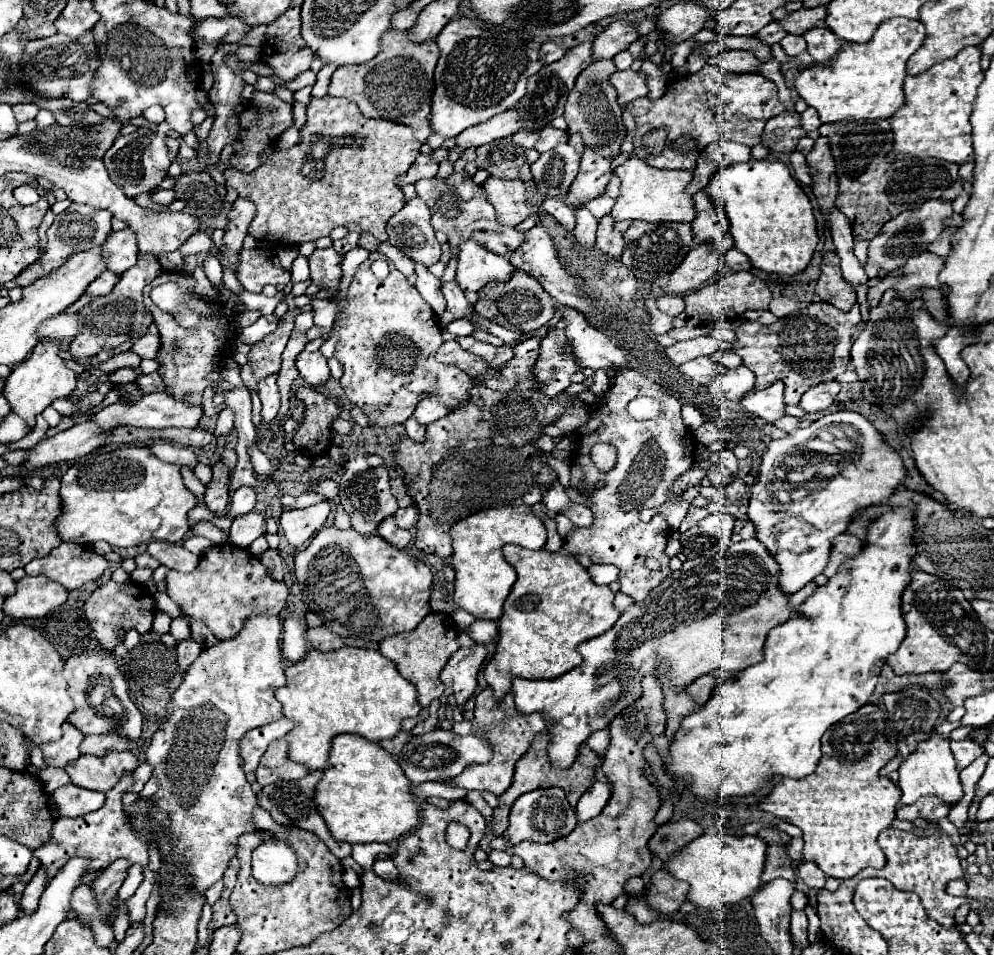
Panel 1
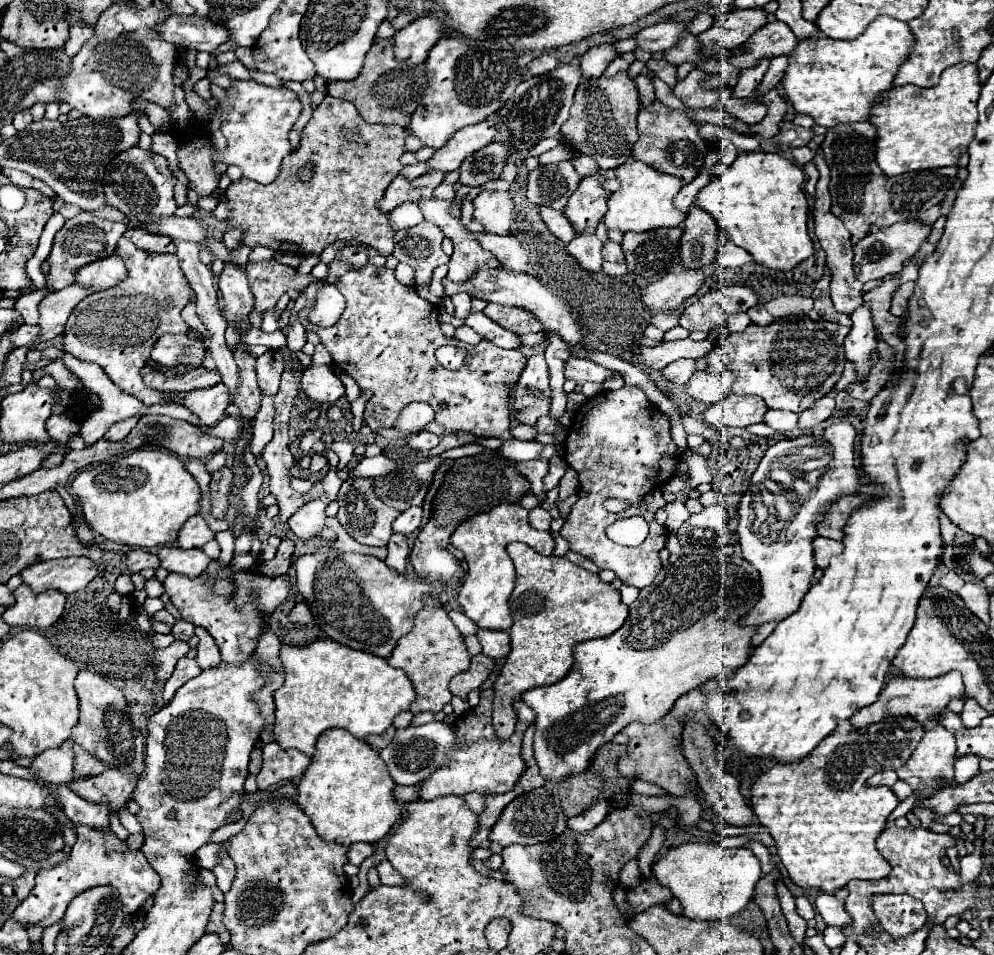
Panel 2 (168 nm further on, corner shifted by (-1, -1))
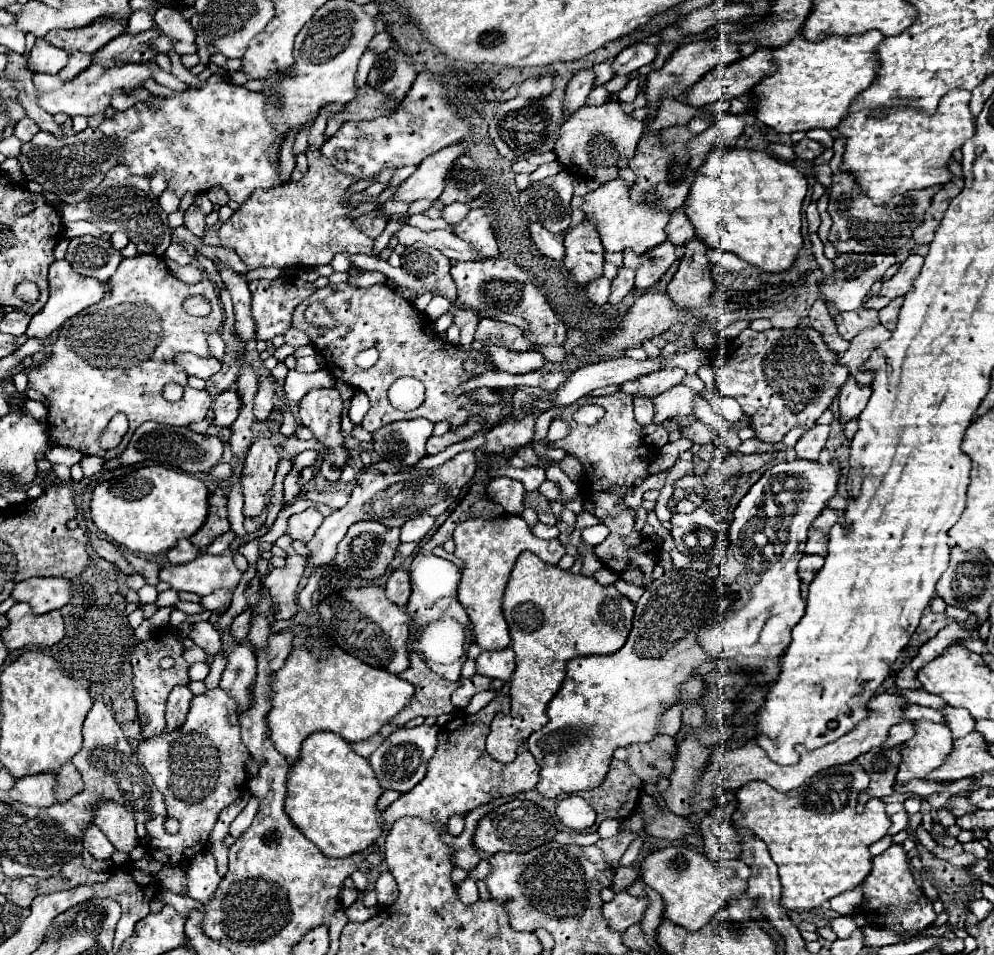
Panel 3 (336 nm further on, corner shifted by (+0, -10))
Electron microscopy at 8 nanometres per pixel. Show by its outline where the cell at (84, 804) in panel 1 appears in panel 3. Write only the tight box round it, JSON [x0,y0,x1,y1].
[84,823,114,859]

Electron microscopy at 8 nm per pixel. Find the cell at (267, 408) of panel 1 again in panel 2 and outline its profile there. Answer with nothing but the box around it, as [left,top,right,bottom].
[251,396,273,458]

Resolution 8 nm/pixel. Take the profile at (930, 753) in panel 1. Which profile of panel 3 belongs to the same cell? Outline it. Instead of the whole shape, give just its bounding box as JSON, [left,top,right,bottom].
[896,721,952,783]

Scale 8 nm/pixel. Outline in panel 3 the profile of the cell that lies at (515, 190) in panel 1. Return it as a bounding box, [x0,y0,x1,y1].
[454,209,500,259]

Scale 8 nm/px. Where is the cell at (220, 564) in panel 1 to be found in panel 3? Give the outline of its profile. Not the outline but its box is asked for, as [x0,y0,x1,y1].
[220,643,256,711]

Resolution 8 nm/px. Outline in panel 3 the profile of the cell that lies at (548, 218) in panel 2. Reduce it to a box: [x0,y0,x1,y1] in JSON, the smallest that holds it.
[536,235,566,259]

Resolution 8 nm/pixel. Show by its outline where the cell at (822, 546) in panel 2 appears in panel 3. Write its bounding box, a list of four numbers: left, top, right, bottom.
[798,555,824,583]

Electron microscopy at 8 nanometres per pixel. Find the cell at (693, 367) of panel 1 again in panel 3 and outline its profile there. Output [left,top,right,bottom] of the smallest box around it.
[620,369,686,397]

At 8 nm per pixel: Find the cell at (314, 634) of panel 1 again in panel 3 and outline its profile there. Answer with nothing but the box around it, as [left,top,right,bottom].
[268,631,294,671]

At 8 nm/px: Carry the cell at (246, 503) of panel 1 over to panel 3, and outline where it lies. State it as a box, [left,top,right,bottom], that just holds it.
[202,591,232,613]

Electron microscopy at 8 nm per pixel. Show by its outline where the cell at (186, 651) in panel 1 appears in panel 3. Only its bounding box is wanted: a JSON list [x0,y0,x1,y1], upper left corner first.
[166,685,192,727]

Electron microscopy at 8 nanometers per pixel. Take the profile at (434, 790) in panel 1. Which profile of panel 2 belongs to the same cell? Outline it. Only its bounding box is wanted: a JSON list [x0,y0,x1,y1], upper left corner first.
[393,786,419,802]

